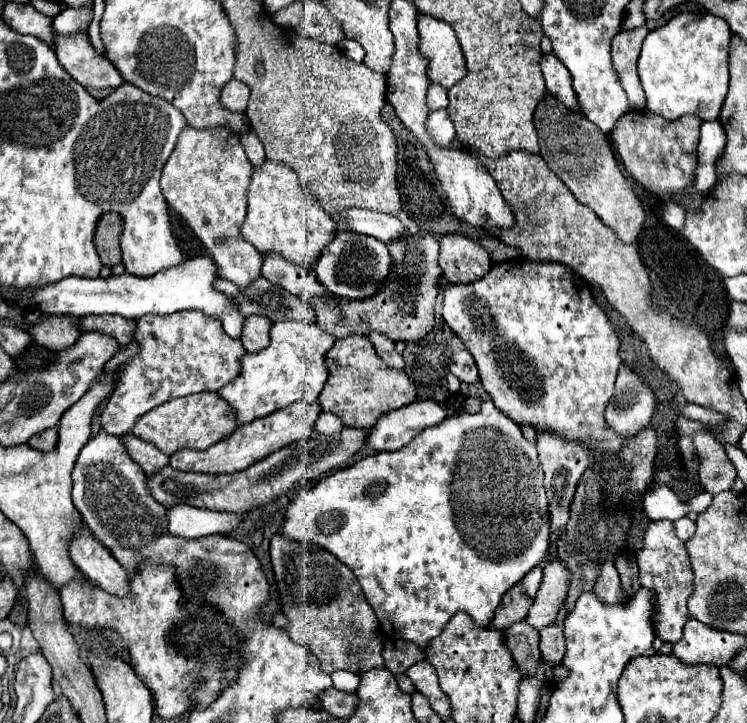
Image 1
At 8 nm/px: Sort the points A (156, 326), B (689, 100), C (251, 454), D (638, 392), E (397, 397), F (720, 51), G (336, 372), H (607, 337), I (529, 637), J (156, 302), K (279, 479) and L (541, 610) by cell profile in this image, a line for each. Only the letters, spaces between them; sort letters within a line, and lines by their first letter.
A
B F
C
D
E G
H
I
J
K
L

